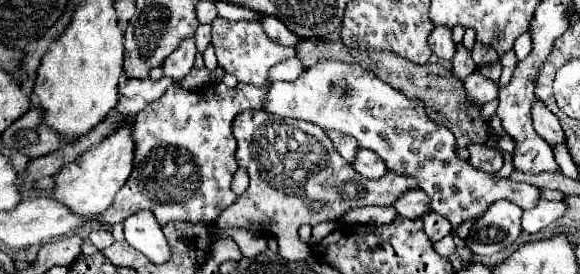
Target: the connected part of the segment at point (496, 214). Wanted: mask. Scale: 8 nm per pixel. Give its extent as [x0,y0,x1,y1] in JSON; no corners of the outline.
[466,200,520,256]

